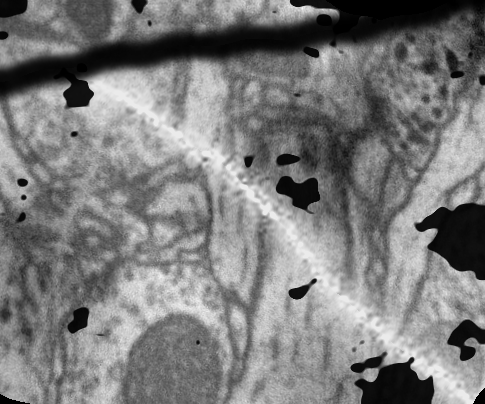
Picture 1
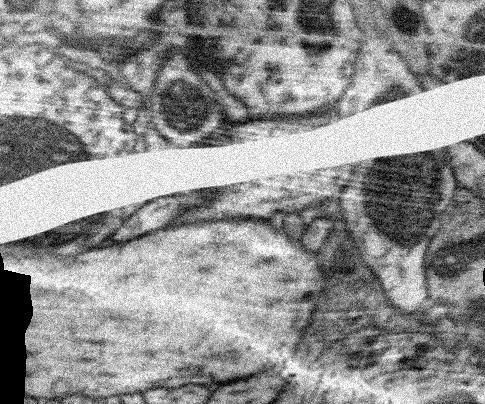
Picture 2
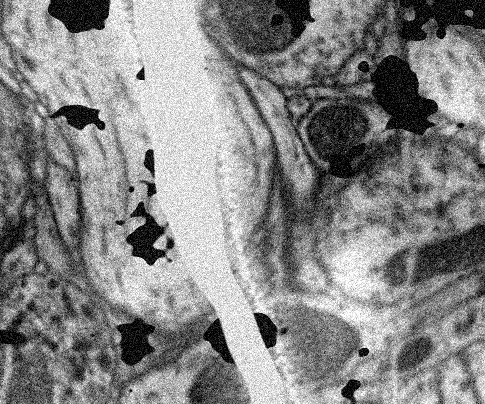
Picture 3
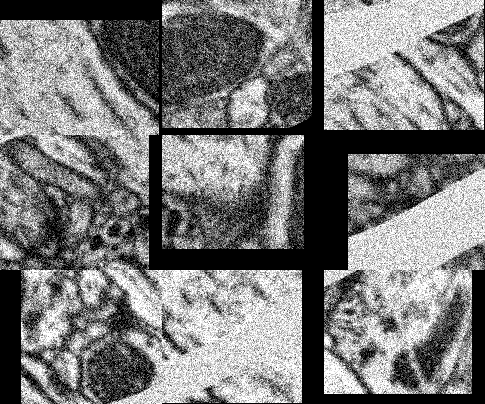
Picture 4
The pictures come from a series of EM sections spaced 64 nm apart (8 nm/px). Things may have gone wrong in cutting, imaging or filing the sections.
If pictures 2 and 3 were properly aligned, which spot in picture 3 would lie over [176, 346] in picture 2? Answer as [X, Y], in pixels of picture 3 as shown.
[102, 138]

